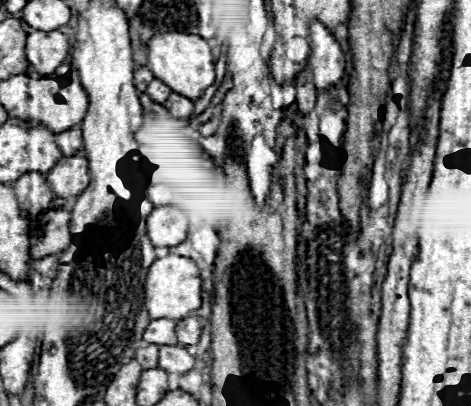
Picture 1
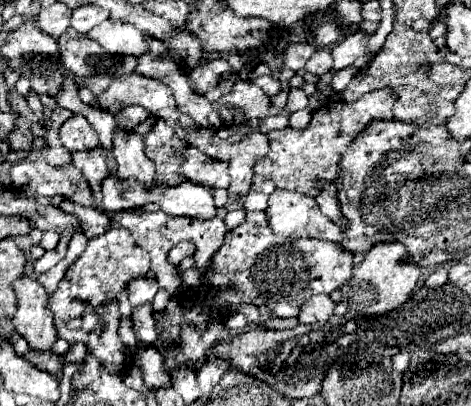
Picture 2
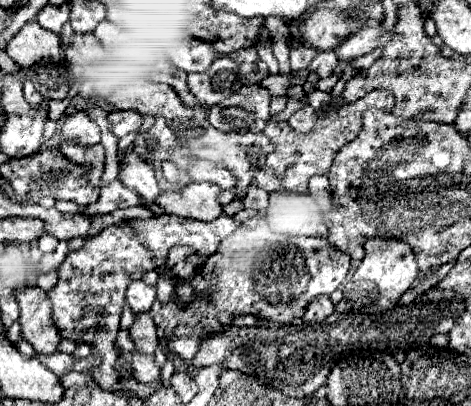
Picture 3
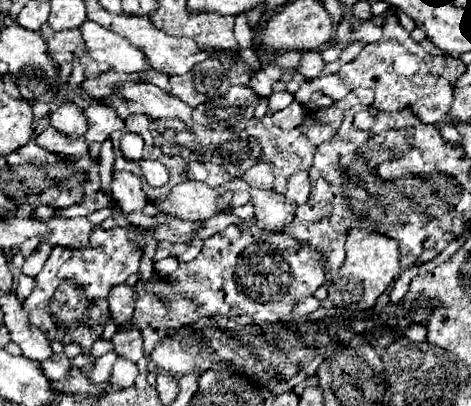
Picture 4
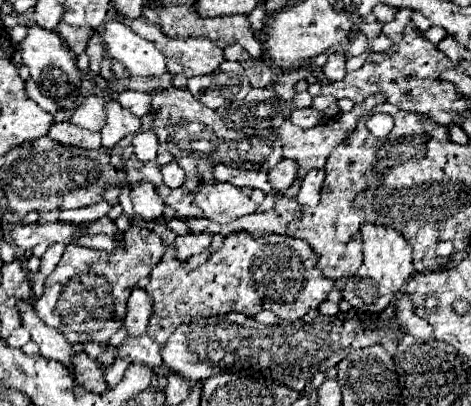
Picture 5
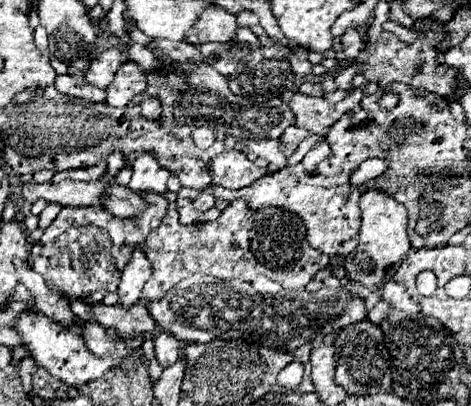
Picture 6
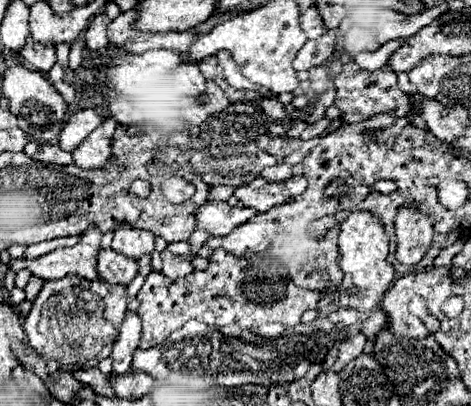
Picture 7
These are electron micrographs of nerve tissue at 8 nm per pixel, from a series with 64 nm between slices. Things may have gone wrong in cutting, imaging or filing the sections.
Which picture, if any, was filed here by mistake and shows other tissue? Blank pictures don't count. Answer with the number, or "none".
1

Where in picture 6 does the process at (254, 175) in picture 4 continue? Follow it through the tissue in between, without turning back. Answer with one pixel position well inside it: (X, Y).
(291, 139)

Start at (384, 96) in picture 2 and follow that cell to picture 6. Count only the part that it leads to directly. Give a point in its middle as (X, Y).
(310, 113)

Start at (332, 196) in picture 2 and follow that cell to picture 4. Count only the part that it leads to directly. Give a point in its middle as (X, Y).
(298, 188)

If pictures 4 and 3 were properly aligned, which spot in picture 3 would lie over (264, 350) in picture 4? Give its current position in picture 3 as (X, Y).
(279, 351)

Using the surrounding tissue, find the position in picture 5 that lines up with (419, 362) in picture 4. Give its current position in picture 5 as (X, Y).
(434, 365)

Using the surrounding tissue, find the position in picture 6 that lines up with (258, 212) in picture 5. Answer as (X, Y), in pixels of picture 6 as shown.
(261, 180)

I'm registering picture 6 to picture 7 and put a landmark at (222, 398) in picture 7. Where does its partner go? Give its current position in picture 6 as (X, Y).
(220, 350)

